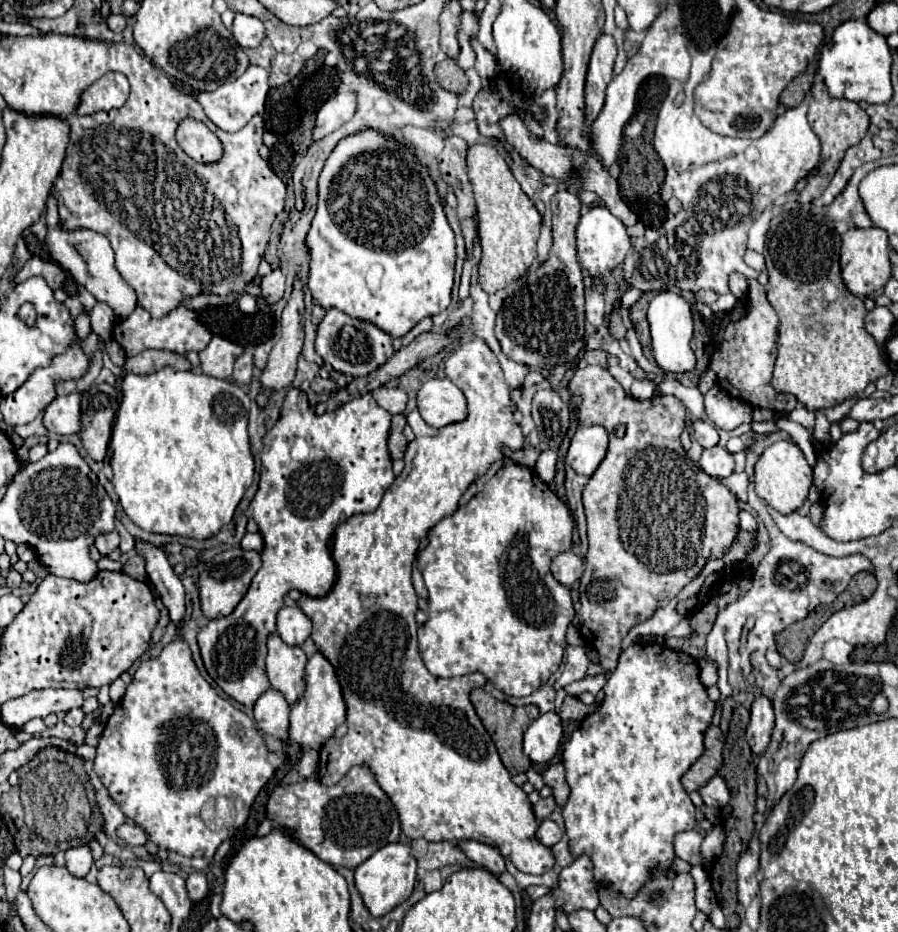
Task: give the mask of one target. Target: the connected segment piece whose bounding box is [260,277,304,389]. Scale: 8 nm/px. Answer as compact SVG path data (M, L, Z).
M296 277L292 295L282 313L282 337L270 353L270 361L260 377L268 389L286 389L296 375L296 359L304 341L304 291Z

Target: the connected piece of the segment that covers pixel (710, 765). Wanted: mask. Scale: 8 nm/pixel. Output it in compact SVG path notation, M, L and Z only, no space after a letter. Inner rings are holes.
M712 725L706 733L704 733L704 753L702 757L682 775L682 785L686 791L696 791L698 787L702 787L712 775L716 775L720 763L722 763L722 731Z

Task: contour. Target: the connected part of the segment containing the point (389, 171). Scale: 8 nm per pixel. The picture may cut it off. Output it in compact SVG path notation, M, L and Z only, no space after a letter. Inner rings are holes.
M366 129L362 133L350 135L346 139L342 139L336 149L330 153L322 173L320 173L320 201L318 201L318 211L316 217L312 221L312 227L308 231L308 247L310 247L310 279L308 279L308 287L312 291L312 297L316 303L320 303L324 309L340 309L344 313L348 313L350 317L368 321L372 325L376 325L378 329L382 329L384 333L388 333L390 337L404 337L420 319L430 317L430 315L438 315L442 313L448 305L450 305L450 295L452 295L452 285L454 285L454 259L456 259L456 245L454 245L454 231L450 229L446 215L444 215L444 207L438 199L436 193L436 185L430 179L428 171L424 165L420 165L416 161L416 157L400 143L386 139L384 135L380 135L378 131Z

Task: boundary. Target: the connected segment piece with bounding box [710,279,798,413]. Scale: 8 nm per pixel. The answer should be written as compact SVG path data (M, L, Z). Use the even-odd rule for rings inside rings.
M752 279L748 281L748 297L750 297L750 311L744 319L730 323L724 331L724 341L720 349L714 353L710 369L718 375L718 385L730 393L732 397L738 397L752 407L762 407L778 413L790 413L798 401L796 397L788 393L778 393L770 385L774 361L776 361L776 339L778 339L778 317L772 305L766 299L764 287Z

